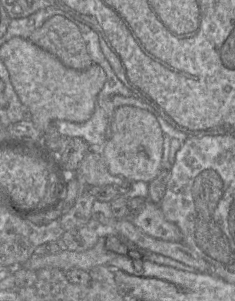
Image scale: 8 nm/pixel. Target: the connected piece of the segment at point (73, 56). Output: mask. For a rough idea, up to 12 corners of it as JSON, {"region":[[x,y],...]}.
{"region":[[50,17],[28,39],[67,68],[93,64],[79,28]]}

